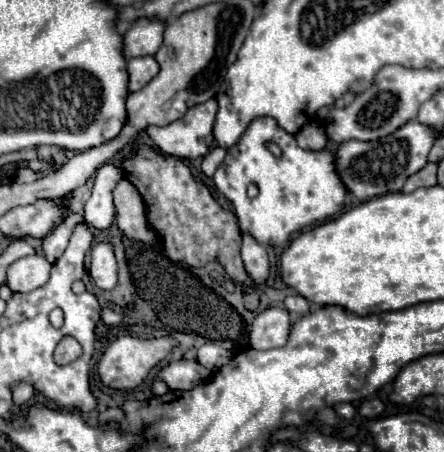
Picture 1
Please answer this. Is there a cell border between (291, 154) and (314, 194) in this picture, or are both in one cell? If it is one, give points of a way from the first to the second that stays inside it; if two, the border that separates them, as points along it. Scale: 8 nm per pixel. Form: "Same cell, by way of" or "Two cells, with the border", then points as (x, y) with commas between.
Same cell, by way of (318, 178)

